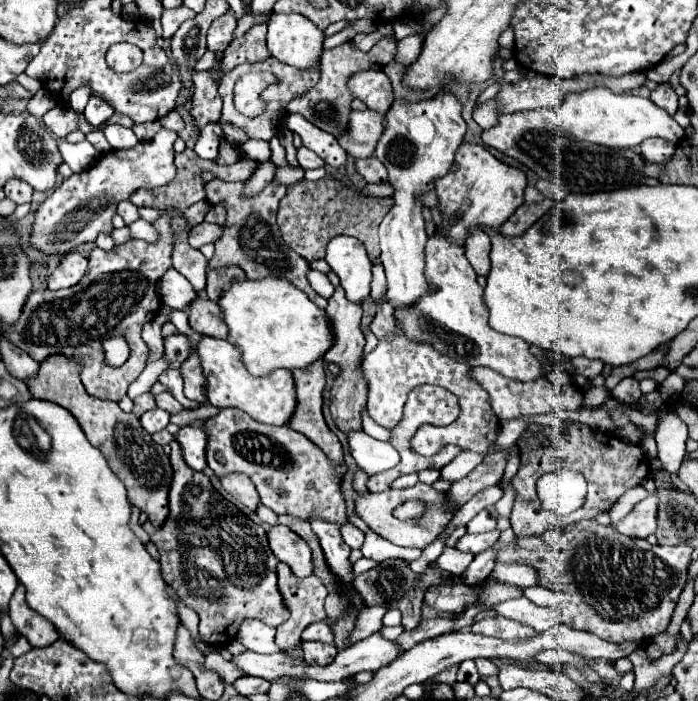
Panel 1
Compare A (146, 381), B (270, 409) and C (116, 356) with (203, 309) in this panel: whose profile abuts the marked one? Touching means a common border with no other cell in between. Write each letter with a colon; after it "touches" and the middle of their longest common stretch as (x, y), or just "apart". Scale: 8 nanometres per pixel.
A: apart
B: touches (214, 336)
C: apart

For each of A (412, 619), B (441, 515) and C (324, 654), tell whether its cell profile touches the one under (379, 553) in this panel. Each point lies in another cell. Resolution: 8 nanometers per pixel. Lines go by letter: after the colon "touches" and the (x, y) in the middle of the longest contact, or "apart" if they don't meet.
A: touches (394, 558)
B: touches (379, 534)
C: apart

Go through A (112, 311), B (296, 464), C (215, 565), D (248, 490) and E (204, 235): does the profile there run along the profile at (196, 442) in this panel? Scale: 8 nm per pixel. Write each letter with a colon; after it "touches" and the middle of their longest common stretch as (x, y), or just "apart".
A: apart
B: touches (205, 446)
C: touches (183, 458)
D: apart
E: apart

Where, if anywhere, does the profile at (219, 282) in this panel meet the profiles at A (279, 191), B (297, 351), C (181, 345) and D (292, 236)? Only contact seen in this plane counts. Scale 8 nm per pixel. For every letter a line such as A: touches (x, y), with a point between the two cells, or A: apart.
A: touches (230, 264)
B: touches (228, 285)
C: apart
D: apart

